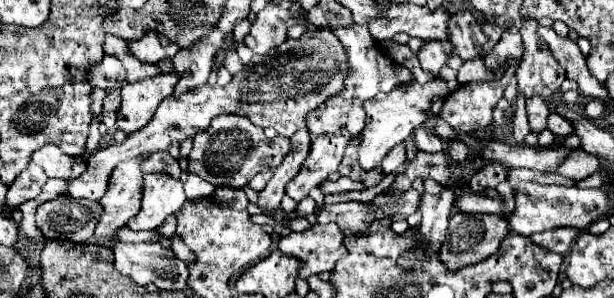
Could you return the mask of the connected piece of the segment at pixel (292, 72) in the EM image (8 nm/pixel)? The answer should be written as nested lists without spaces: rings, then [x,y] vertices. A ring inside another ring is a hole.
[[[321,31],[321,37],[317,33],[305,33],[305,41],[285,41],[277,51],[271,51],[259,57],[259,61],[245,65],[225,87],[199,85],[187,89],[179,97],[169,95],[163,99],[153,119],[139,129],[139,133],[129,133],[121,145],[113,143],[91,153],[87,171],[69,183],[67,191],[63,191],[63,197],[99,201],[107,189],[107,177],[119,161],[151,155],[161,149],[165,151],[173,141],[181,143],[187,137],[205,131],[215,115],[243,115],[257,127],[271,127],[281,137],[289,139],[297,129],[305,127],[305,119],[311,109],[319,107],[323,101],[327,101],[327,97],[343,89],[343,77],[347,77],[347,53],[343,53],[343,45],[333,33]],[[299,47],[307,47],[307,57],[301,55]]]

